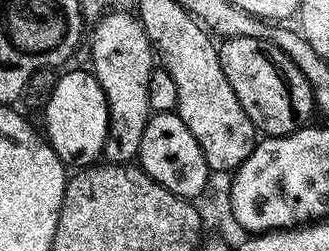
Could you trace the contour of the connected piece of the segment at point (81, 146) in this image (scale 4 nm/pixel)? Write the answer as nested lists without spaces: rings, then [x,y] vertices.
[[[73,69],[70,73],[61,73],[57,79],[57,86],[51,95],[49,102],[43,110],[45,116],[45,129],[47,140],[53,146],[53,150],[59,155],[59,159],[69,167],[88,167],[98,160],[105,152],[105,140],[111,132],[111,118],[109,104],[103,95],[103,87],[99,87],[97,78],[92,72],[81,69]]]

